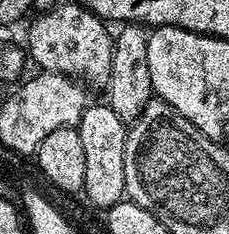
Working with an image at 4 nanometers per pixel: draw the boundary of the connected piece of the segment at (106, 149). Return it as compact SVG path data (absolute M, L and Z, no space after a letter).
M91 103L84 108L77 128L81 135L81 147L85 150L85 183L83 184L82 196L87 197L88 203L96 205L100 211L109 210L116 203L124 200L127 192L125 187L125 139L127 138L128 126L121 119L117 119L117 114L112 111L110 105Z

